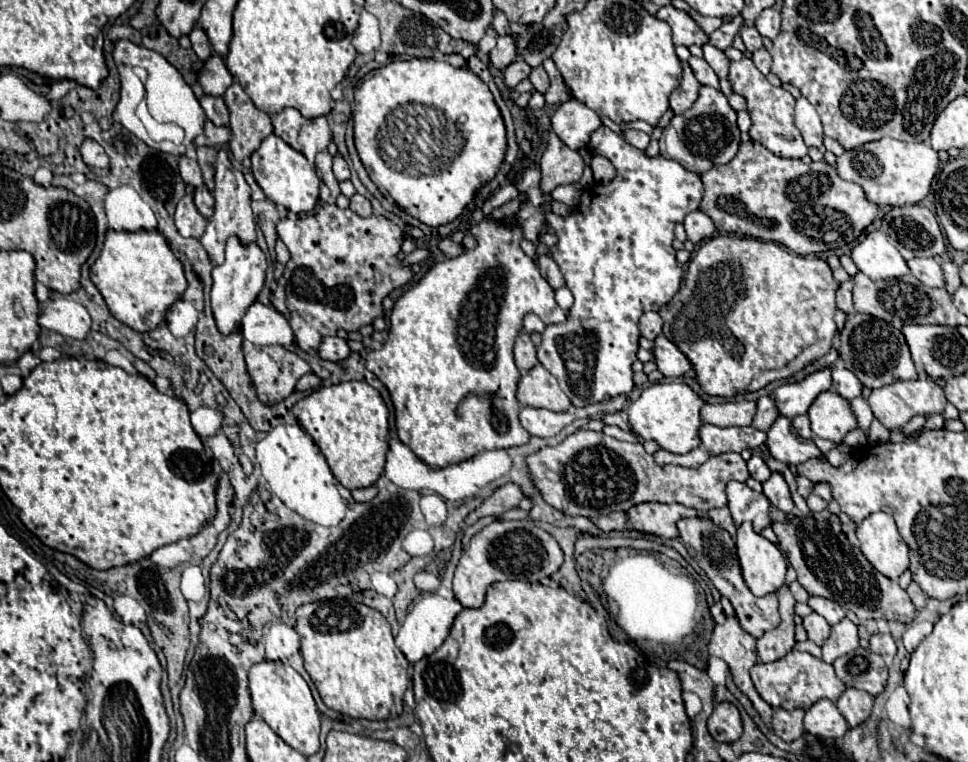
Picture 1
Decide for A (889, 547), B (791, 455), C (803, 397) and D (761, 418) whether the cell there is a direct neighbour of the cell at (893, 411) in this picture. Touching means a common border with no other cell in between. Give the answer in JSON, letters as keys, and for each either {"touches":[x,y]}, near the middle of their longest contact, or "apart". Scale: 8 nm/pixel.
{"A":"apart","B":"apart","C":"apart","D":"apart"}

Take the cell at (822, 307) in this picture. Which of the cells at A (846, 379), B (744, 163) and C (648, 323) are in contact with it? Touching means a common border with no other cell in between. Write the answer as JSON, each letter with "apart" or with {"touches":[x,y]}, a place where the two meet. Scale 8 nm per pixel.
{"A":"apart","B":{"touches":[771,240]},"C":{"touches":[662,320]}}

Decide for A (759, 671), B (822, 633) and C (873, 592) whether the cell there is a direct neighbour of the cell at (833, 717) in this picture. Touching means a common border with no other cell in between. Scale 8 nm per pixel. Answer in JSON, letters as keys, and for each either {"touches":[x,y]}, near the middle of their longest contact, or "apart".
{"A":{"touches":[821,698]},"B":"apart","C":"apart"}

